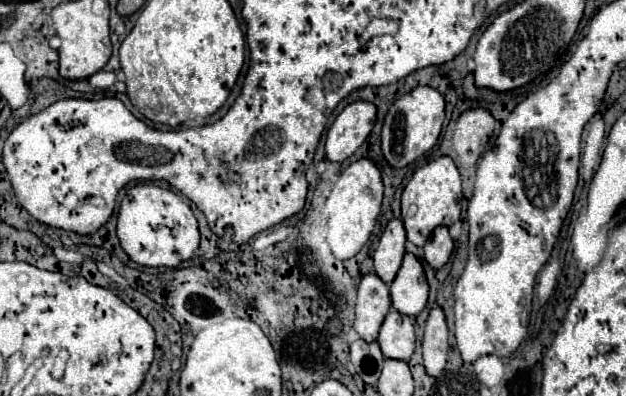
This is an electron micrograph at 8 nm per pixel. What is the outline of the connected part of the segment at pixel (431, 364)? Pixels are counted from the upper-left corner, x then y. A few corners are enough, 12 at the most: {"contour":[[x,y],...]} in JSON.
{"contour":[[429,311],[423,339],[425,371],[439,377],[449,353],[445,311]]}

